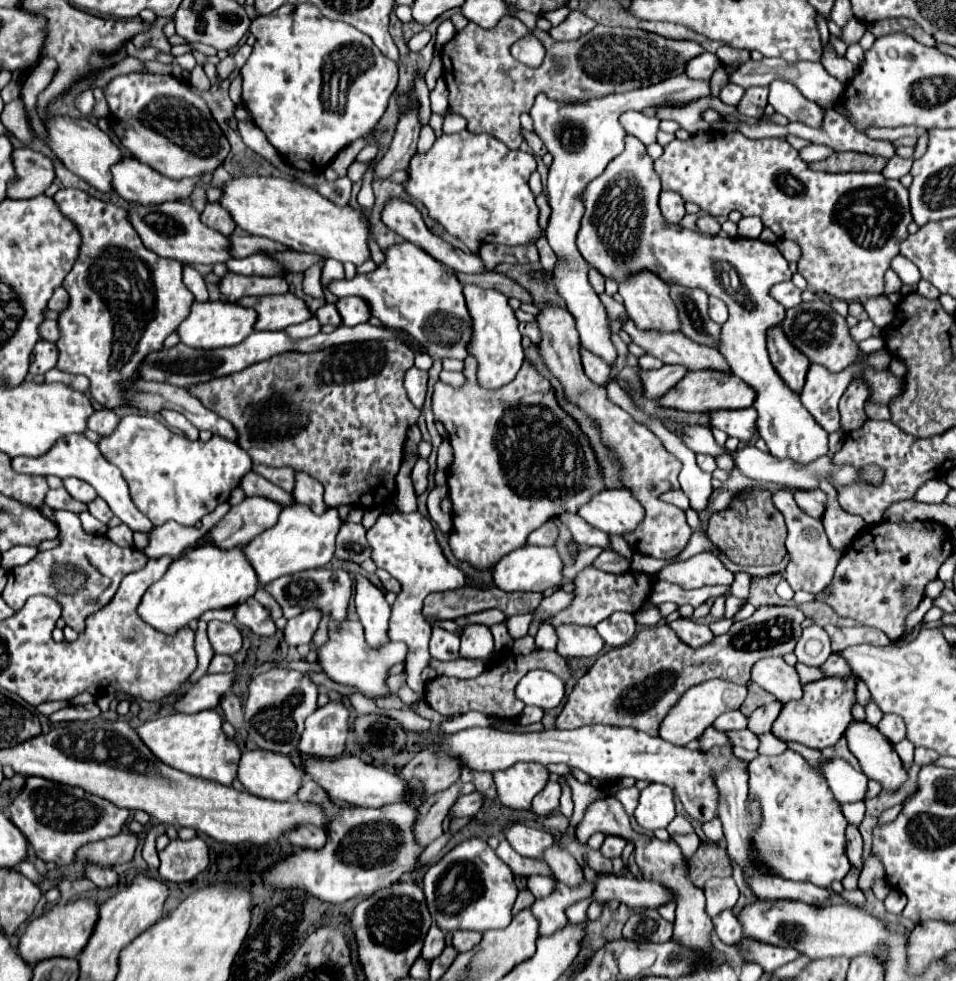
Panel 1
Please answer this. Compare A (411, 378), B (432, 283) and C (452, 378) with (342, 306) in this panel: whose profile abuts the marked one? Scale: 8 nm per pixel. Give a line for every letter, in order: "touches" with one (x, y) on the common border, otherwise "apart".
A: apart
B: touches (361, 299)
C: apart

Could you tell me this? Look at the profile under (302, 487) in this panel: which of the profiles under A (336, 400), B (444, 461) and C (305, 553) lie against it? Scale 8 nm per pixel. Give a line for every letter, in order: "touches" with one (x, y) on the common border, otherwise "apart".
A: touches (318, 480)
B: apart
C: touches (310, 507)

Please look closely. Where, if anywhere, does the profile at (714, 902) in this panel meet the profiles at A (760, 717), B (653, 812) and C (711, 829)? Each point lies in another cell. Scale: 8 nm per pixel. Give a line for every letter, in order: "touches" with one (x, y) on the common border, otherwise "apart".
A: apart
B: apart
C: apart

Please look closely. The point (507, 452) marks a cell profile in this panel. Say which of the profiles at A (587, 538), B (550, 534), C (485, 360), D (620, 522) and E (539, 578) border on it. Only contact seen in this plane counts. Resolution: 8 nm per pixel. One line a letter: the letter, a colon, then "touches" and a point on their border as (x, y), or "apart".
A: touches (565, 511)
B: touches (537, 528)
C: touches (495, 388)
D: touches (588, 499)
E: touches (505, 554)

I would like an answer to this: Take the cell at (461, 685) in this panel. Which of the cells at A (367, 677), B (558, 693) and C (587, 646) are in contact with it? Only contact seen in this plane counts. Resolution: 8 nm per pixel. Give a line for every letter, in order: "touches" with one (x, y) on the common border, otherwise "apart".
A: apart
B: touches (526, 674)
C: touches (560, 654)

